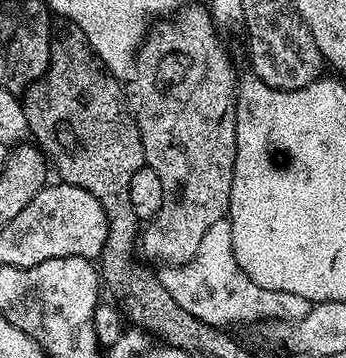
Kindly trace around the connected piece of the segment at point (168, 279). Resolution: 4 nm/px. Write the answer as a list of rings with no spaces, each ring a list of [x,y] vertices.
[[[229,218],[216,221],[216,225],[211,225],[208,233],[204,233],[204,241],[200,241],[196,257],[178,267],[163,266],[161,270],[162,284],[168,293],[172,293],[172,301],[176,301],[180,309],[192,313],[192,317],[213,327],[226,329],[229,323],[293,321],[305,317],[312,306],[304,297],[296,297],[296,293],[264,289],[264,285],[256,285],[256,281],[252,281],[248,273],[240,269],[232,249]]]

